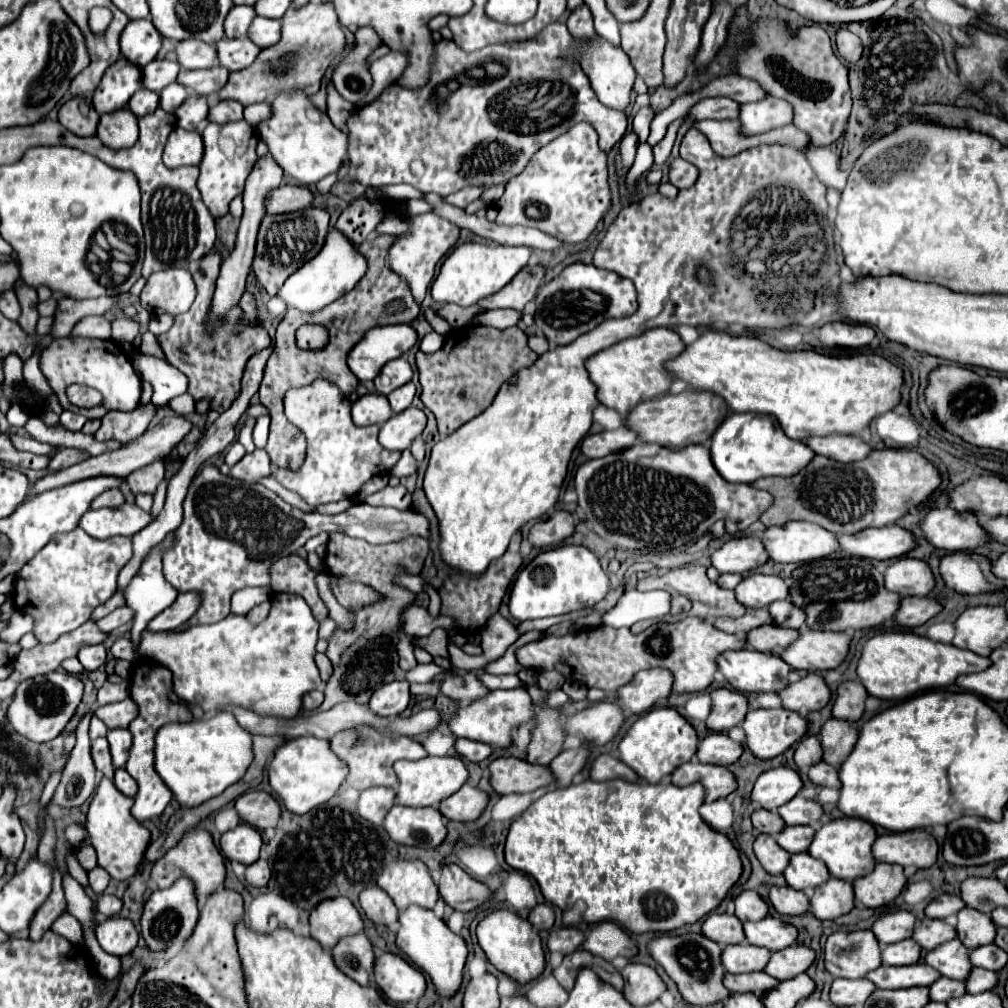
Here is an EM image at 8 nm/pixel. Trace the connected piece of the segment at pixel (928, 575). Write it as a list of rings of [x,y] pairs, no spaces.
[[[900,557],[884,571],[884,587],[898,593],[900,597],[926,597],[934,587],[934,575],[924,561]]]

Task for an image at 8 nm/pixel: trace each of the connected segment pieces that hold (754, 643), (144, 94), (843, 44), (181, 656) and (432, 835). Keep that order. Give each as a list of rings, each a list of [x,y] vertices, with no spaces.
[[[760,625],[756,629],[752,629],[746,635],[746,647],[756,649],[756,651],[766,651],[766,653],[774,653],[776,647],[778,651],[788,647],[794,639],[796,639],[798,631],[792,629],[782,629],[776,625]]]
[[[140,89],[140,93],[134,93],[132,95],[132,101],[128,101],[128,107],[130,107],[130,111],[136,117],[150,115],[158,107],[158,93],[152,93],[148,89]]]
[[[848,27],[838,29],[838,33],[836,33],[836,45],[838,45],[838,53],[846,61],[852,61],[854,63],[862,55],[862,43],[860,43],[860,39]]]
[[[274,593],[270,597],[272,601],[272,609],[268,613],[268,617],[258,623],[258,625],[250,625],[250,621],[244,617],[244,615],[228,615],[224,617],[222,621],[218,623],[210,623],[210,625],[194,625],[194,627],[186,627],[186,631],[164,631],[164,633],[142,633],[142,643],[140,643],[140,653],[152,661],[160,661],[162,665],[166,665],[172,675],[174,675],[174,691],[178,697],[186,699],[188,703],[192,705],[200,705],[204,709],[206,715],[214,715],[220,707],[226,707],[226,705],[242,705],[246,709],[252,709],[260,715],[276,715],[276,717],[284,717],[284,719],[292,719],[298,715],[300,707],[302,707],[302,695],[312,691],[312,689],[322,689],[322,679],[320,679],[320,673],[318,673],[318,667],[314,663],[314,653],[316,653],[316,641],[318,641],[318,621],[314,619],[310,607],[306,605],[306,601],[300,597],[300,595],[292,595],[292,593]]]
[[[392,805],[384,829],[392,841],[414,847],[438,847],[446,837],[446,825],[436,807]]]

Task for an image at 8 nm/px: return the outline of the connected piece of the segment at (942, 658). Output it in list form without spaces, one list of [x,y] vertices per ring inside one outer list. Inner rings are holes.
[[[878,633],[862,647],[858,661],[858,677],[866,691],[880,699],[906,699],[916,693],[952,685],[958,675],[978,673],[990,667],[988,657],[980,657],[972,651],[956,649],[954,645],[936,643],[928,637],[914,633]]]

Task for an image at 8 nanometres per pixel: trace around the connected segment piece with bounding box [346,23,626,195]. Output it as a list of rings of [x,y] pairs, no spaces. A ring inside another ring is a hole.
[[[552,23],[542,29],[532,41],[516,45],[490,45],[474,53],[464,53],[452,39],[440,39],[434,45],[428,83],[416,89],[390,85],[378,99],[366,107],[354,109],[348,117],[350,137],[350,171],[348,175],[360,183],[408,183],[426,193],[448,195],[462,187],[492,187],[506,185],[512,177],[526,169],[532,155],[550,143],[572,125],[586,121],[598,133],[602,151],[610,151],[626,133],[626,115],[618,109],[608,109],[590,91],[588,77],[584,77],[578,63],[564,61],[560,55],[570,45],[572,35],[564,23]],[[472,71],[480,71],[482,79],[472,79]]]

